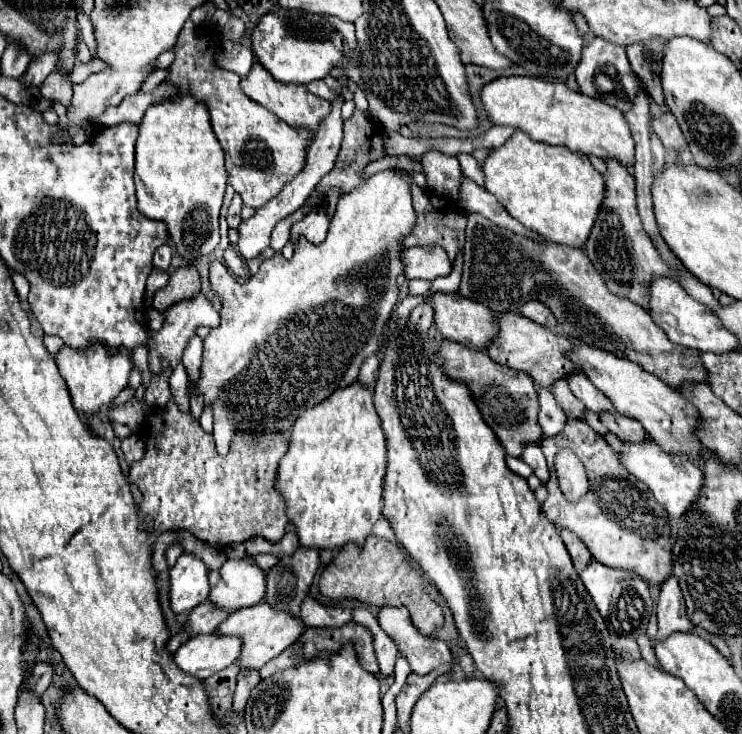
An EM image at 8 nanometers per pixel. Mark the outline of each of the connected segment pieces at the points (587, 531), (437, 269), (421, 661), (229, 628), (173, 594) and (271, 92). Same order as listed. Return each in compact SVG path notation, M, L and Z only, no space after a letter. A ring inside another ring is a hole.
M576 419L576 437L544 437L540 441L540 447L550 467L550 479L546 481L548 499L542 503L542 513L548 515L554 525L576 533L584 541L584 545L588 545L592 559L610 567L636 571L650 585L664 583L664 579L672 573L668 513L660 505L656 505L656 499L652 497L646 485L642 485L636 477L630 477L630 473L620 465L618 455L606 445L604 437L594 433L584 421ZM562 447L572 449L576 457L584 463L588 473L590 489L576 503L570 503L562 495L552 473L552 457Z
M438 245L406 249L402 251L402 261L404 261L406 279L434 281L436 277L444 277L452 271L452 263L446 251Z
M406 607L380 609L378 623L384 629L384 633L396 643L400 655L408 659L410 669L414 673L430 673L432 669L448 665L452 661L450 647L446 641L416 633Z
M260 603L256 607L248 609L238 609L236 613L230 613L224 623L216 629L218 635L236 635L242 639L242 651L240 657L236 659L236 665L242 669L262 669L266 661L272 657L278 657L286 647L290 647L304 631L304 623L296 617L290 617L284 611L276 611L266 603Z
M190 553L180 555L170 569L170 607L176 615L192 611L208 597L208 569Z
M254 61L250 75L240 81L240 87L252 101L264 105L268 111L272 111L276 117L280 117L288 125L296 129L308 129L312 139L316 137L316 129L320 129L320 121L324 121L324 117L328 117L328 113L332 111L332 105L328 101L324 101L318 95L312 95L304 85L296 85L296 83L286 85L286 83L274 81L258 61Z

